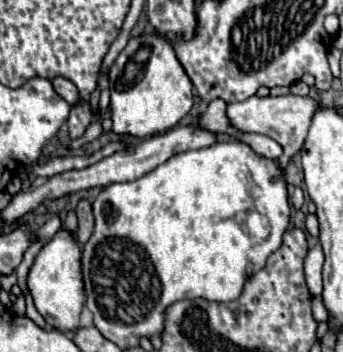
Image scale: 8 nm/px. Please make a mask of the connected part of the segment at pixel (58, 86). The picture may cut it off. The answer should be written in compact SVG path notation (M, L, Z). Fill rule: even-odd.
M54 77L54 79L52 79L52 85L54 85L56 93L58 93L62 99L66 99L70 105L76 105L76 103L80 101L80 95L78 95L76 85L74 85L72 81L68 81L66 77Z

